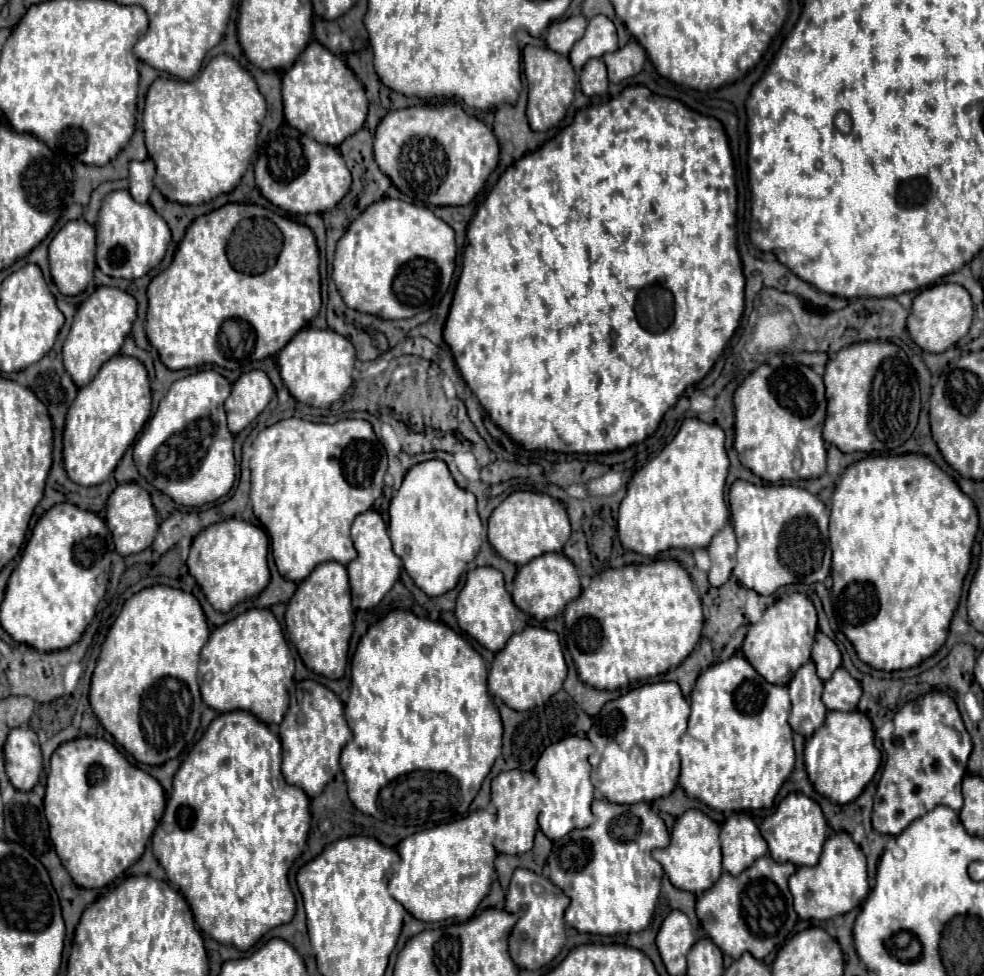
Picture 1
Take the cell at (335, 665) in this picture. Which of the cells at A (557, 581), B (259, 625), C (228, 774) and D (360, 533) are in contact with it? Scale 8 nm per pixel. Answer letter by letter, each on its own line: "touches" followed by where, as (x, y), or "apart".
A: apart
B: touches (286, 638)
C: apart
D: touches (349, 588)

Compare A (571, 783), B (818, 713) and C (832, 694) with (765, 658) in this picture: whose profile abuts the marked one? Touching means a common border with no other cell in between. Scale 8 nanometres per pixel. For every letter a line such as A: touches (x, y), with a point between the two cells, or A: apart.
A: apart
B: touches (796, 671)
C: apart

